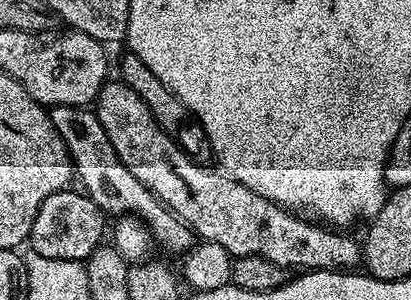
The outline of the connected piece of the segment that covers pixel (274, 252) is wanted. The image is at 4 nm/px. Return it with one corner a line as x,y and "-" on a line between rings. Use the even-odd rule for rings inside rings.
114,78
103,84
92,107
95,114
98,115
100,126
104,126
104,134
108,134
108,142
112,142
112,150
118,155
118,161
124,166
128,166
130,173
165,208
169,208
179,220
185,222
199,241
224,246
231,258
259,256
268,258
268,262
287,270
298,268
294,270
333,272
335,270
354,270
362,264
361,243
357,239
354,241
352,237
346,236
350,234
343,234
333,227
311,222
293,211
273,204
268,198
248,190
248,186
237,184
233,178
217,167
214,167
215,169
204,168
208,166
203,166
193,156
189,156
184,149
178,147
176,140
171,138
154,120
153,115
149,112
149,107
144,104
140,95
122,83
120,79

